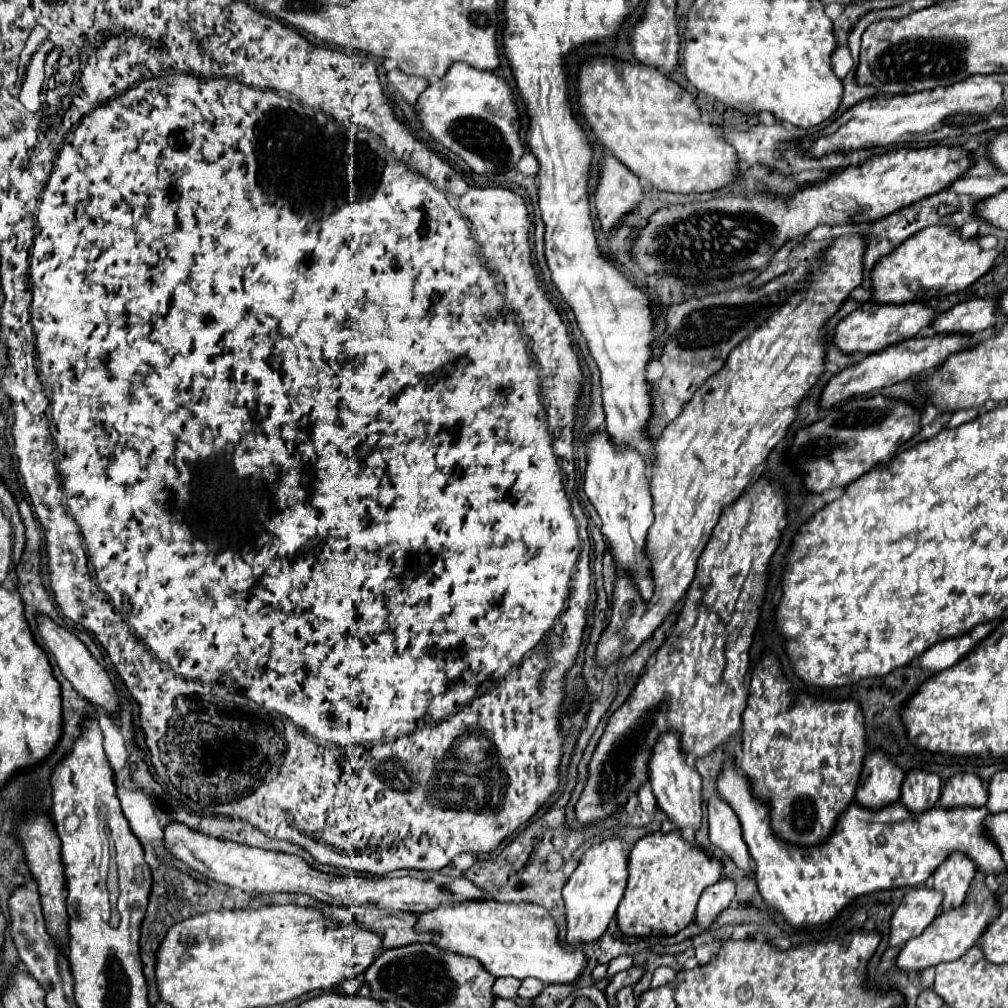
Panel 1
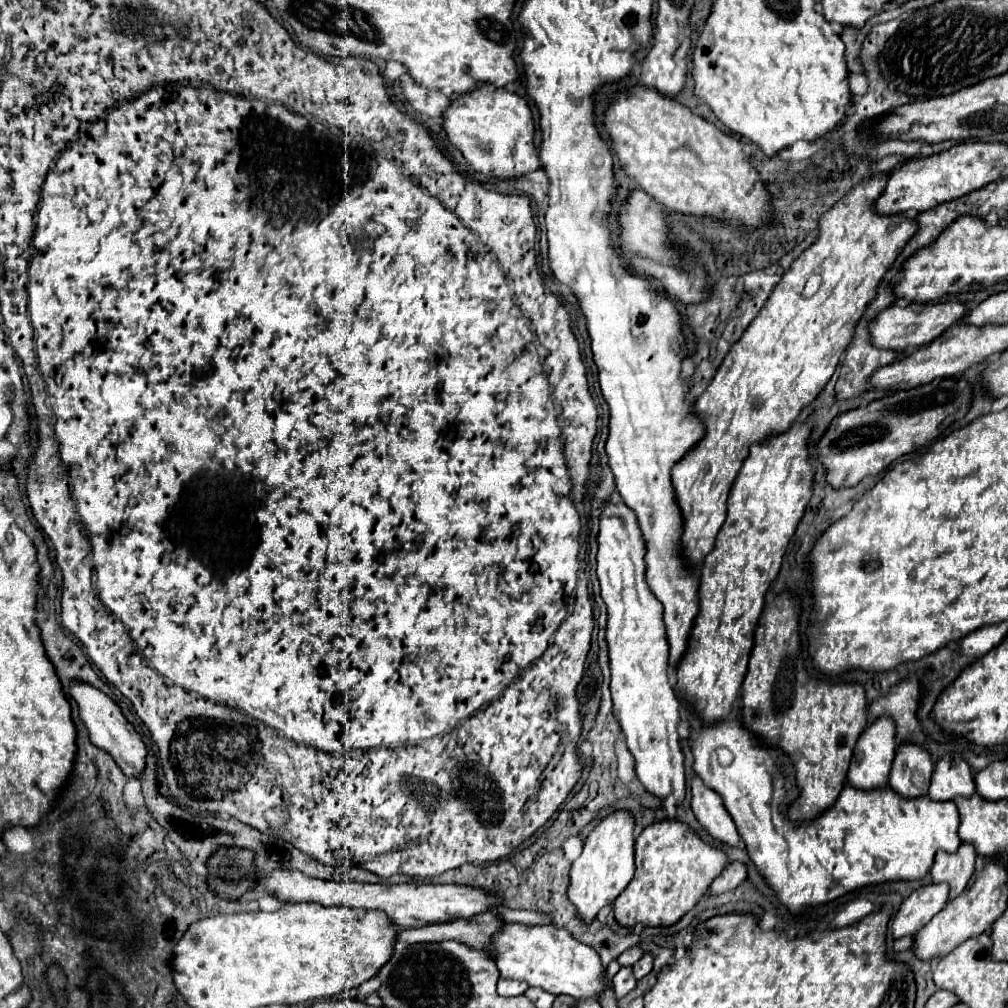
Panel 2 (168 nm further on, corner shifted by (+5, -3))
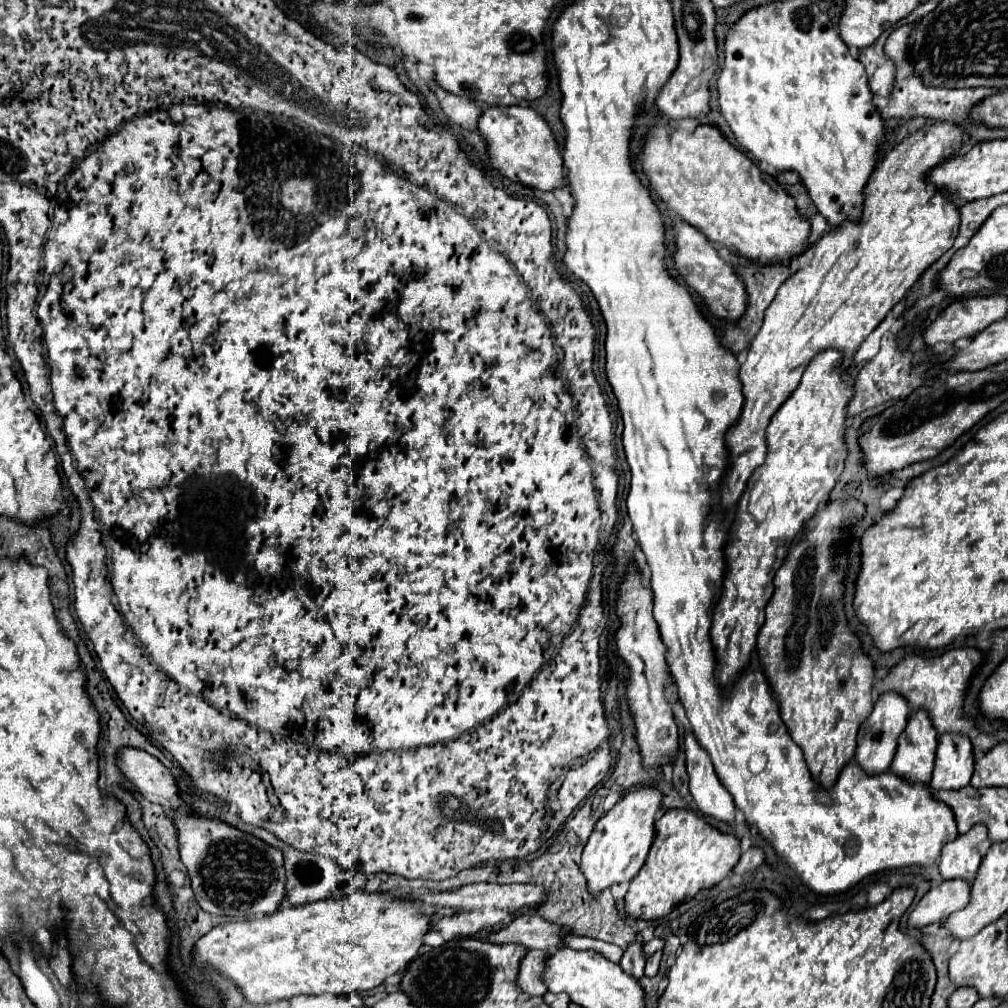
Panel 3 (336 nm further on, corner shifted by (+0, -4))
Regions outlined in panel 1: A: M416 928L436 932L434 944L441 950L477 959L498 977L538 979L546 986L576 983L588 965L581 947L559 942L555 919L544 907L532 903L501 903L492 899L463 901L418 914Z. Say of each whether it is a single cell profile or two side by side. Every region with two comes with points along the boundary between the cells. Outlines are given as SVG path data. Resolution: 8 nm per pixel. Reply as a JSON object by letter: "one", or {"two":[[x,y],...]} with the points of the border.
{"A":"one"}

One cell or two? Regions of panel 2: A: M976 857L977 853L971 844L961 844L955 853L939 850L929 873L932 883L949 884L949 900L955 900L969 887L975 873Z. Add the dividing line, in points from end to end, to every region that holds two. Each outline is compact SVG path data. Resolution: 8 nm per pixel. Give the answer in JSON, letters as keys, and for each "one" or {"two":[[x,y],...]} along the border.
{"A":"one"}

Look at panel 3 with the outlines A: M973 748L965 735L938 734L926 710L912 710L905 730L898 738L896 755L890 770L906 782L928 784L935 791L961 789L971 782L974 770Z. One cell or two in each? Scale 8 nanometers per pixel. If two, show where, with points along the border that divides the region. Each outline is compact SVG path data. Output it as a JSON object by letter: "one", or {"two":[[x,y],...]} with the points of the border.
{"A":{"two":[[938,734],[933,768],[928,784]]}}

